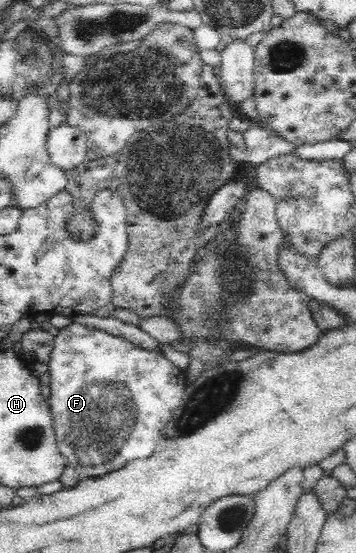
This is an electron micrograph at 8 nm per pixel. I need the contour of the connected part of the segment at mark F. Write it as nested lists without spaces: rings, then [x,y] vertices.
[[[71,322],[64,328],[61,328],[60,333],[54,337],[54,346],[50,353],[48,367],[50,377],[48,404],[53,420],[52,426],[55,432],[55,441],[61,454],[67,458],[68,463],[77,469],[82,479],[101,477],[115,471],[115,469],[121,469],[123,465],[117,465],[117,463],[125,463],[125,457],[123,457],[125,447],[127,447],[127,451],[129,449],[133,451],[133,455],[131,455],[133,459],[149,457],[153,453],[153,449],[157,447],[157,439],[160,438],[162,429],[171,419],[173,410],[176,410],[184,400],[187,384],[185,371],[165,358],[165,354],[162,351],[146,351],[146,349],[141,349],[124,338],[114,337],[113,334],[106,333],[105,330],[94,329],[93,326],[81,324],[81,322]]]

